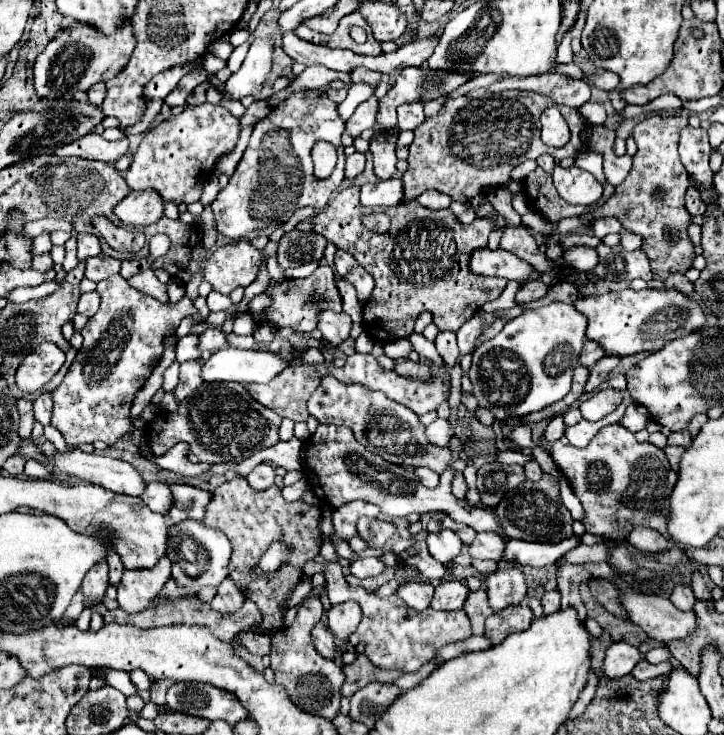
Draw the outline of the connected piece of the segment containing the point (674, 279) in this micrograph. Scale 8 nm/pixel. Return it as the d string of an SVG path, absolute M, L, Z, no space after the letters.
M678 272L670 274L670 276L664 280L664 288L676 288L676 290L682 290L682 294L694 296L694 286L692 286L692 282L690 282L684 274L678 274Z

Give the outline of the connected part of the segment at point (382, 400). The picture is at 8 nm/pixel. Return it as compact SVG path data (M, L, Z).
M324 376L320 386L308 398L308 414L316 418L320 424L336 424L350 428L356 440L370 452L410 470L424 466L442 474L452 458L452 452L448 448L438 448L426 442L424 426L410 408L390 400L378 390L368 390L362 384L346 384L336 380L334 376Z

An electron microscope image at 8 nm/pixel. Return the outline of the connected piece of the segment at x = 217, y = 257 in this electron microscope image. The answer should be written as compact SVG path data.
M236 240L218 248L204 262L202 278L210 282L216 292L230 296L234 288L246 288L258 278L264 258L264 250L254 248L246 240Z

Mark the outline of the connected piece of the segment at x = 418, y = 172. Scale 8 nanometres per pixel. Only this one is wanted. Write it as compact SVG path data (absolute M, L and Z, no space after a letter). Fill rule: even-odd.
M488 88L470 90L454 100L448 100L440 112L432 118L426 118L418 130L414 130L414 142L410 144L408 170L402 176L404 182L404 202L414 200L426 190L446 192L452 200L468 202L474 196L482 194L488 186L500 186L510 182L510 170L524 162L524 158L538 158L542 154L552 154L554 158L570 158L586 142L580 140L580 130L594 130L590 150L602 150L604 154L604 172L606 180L612 186L618 186L626 178L632 166L632 158L626 154L618 158L612 150L614 130L604 126L588 126L582 122L576 108L560 106L564 120L570 124L570 142L562 148L550 148L540 140L540 114L544 108L554 106L548 96L524 90L504 90L490 92Z

